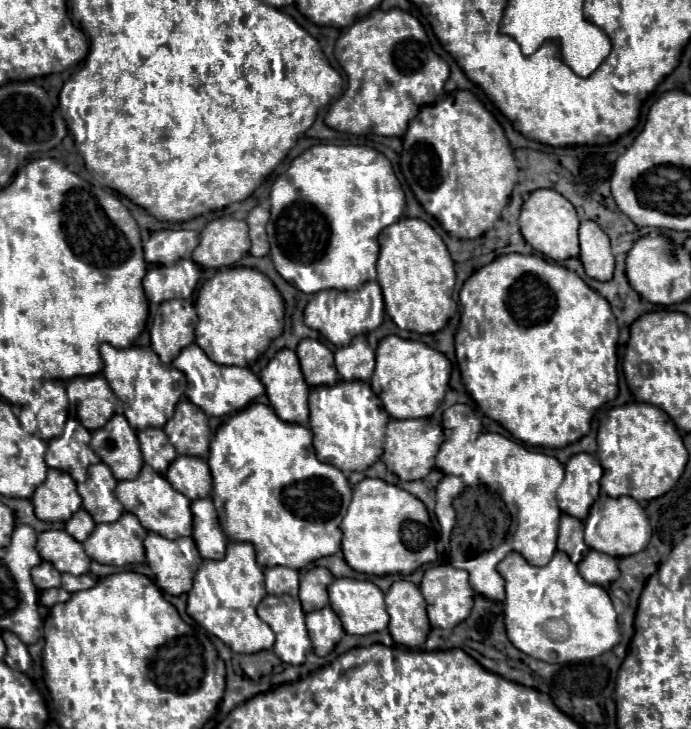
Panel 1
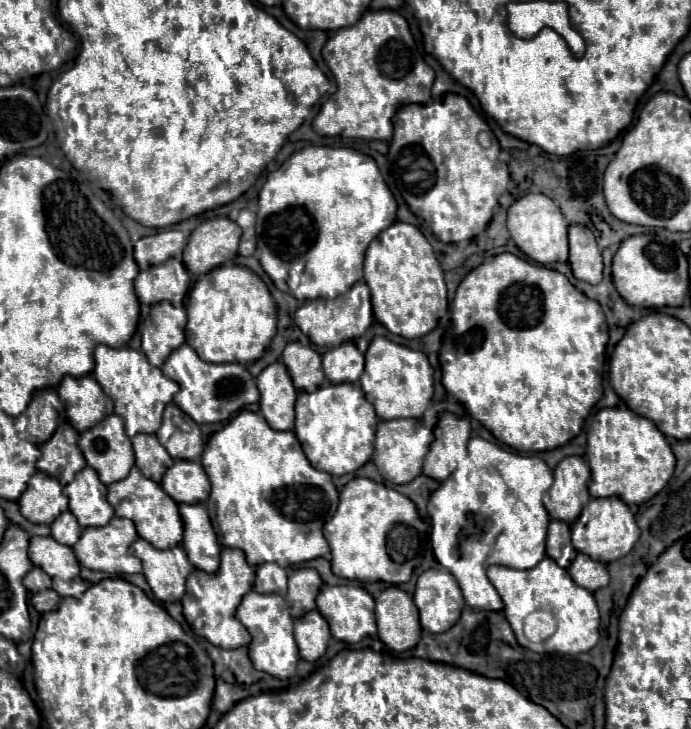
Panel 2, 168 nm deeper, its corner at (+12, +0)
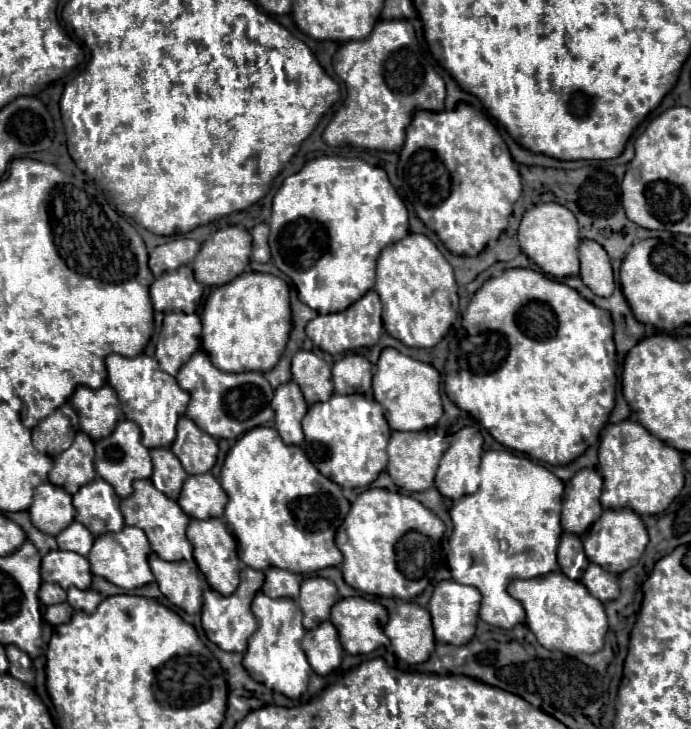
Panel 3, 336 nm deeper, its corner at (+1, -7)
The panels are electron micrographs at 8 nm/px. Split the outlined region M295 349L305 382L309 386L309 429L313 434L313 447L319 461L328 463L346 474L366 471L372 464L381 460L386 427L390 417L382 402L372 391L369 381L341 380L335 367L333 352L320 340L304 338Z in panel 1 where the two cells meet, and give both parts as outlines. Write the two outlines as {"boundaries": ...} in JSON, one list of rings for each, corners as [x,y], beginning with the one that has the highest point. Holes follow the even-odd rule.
{"boundaries":[[[[304,338],[295,349],[305,382],[311,387],[332,386],[339,382],[333,352],[320,340]]],[[[340,379],[332,386],[309,388],[309,429],[313,434],[316,457],[346,474],[366,471],[381,460],[389,421],[390,417],[369,381]]]]}

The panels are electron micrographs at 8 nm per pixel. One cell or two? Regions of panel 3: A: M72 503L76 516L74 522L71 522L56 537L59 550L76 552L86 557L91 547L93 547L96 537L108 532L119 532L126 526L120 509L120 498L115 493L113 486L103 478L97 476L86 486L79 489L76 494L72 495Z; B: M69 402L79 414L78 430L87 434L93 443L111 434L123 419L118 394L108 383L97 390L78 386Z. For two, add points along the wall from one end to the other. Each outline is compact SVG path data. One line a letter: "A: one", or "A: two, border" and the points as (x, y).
A: two, border (74, 521), (82, 523), (95, 537)
B: one

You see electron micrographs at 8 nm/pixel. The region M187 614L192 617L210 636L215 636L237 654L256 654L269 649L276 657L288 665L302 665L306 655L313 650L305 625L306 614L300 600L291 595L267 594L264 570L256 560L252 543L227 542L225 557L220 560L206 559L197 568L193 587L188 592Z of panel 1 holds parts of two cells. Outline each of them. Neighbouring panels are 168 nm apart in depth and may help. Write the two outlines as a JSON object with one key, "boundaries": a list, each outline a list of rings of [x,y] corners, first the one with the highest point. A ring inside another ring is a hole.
{"boundaries":[[[[227,542],[223,559],[203,560],[197,568],[186,611],[207,634],[220,639],[233,653],[256,654],[273,649],[275,642],[272,629],[256,613],[266,594],[264,570],[257,563],[255,547],[252,543]]],[[[266,594],[266,597],[256,607],[256,613],[273,631],[275,642],[271,650],[276,654],[276,657],[288,665],[302,665],[306,660],[306,655],[313,650],[313,646],[307,633],[306,614],[300,600],[293,598],[291,595]]]]}

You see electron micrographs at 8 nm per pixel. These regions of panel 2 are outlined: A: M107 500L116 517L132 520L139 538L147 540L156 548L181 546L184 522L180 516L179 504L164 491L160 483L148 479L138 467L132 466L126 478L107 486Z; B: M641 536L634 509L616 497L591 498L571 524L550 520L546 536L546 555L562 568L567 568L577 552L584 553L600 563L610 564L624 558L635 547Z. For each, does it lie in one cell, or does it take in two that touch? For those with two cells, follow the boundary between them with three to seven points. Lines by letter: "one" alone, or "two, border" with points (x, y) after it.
A: one
B: two, border (571, 524), (570, 544), (577, 551)

